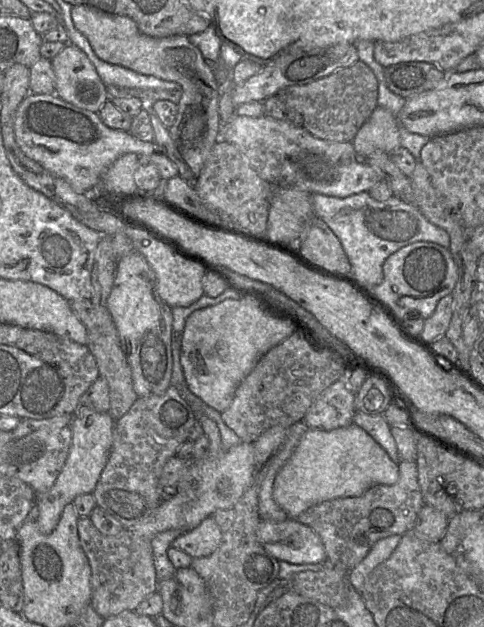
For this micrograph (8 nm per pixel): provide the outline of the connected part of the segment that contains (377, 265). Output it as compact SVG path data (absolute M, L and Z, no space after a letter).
M369 191L344 198L311 193L311 201L315 215L323 219L339 239L351 264L352 275L369 288L383 281L384 261L404 246L427 241L449 249L450 237L445 230L429 222L413 204L393 195L386 201L378 201Z

